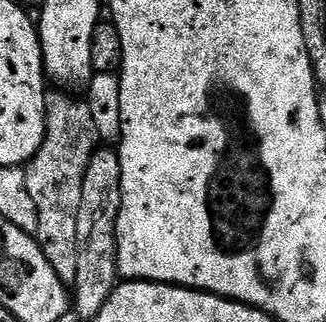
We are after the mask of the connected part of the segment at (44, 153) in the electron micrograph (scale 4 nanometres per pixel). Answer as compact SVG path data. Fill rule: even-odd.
M58 88L51 89L46 95L46 138L40 144L34 159L26 163L24 169L28 192L32 195L38 213L38 243L44 256L48 256L48 264L52 264L56 276L60 276L60 280L67 284L76 280L76 220L80 216L80 196L84 196L84 172L88 172L88 164L99 146L96 120L92 120L92 108L89 104L73 93L65 93Z

